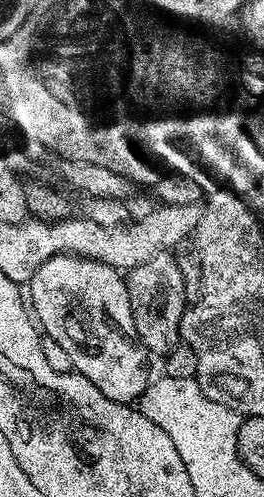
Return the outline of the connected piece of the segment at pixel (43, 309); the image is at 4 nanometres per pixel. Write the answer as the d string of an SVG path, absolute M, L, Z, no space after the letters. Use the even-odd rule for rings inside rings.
M71 253L58 255L50 259L44 267L40 267L40 271L36 271L34 278L28 282L28 301L41 332L56 339L57 343L64 347L64 351L68 351L74 364L73 372L96 383L96 387L100 387L100 391L104 391L104 395L108 395L108 399L113 401L134 403L141 398L148 384L148 354L143 349L142 342L132 335L132 307L128 299L125 276L119 270L87 257L74 257Z

